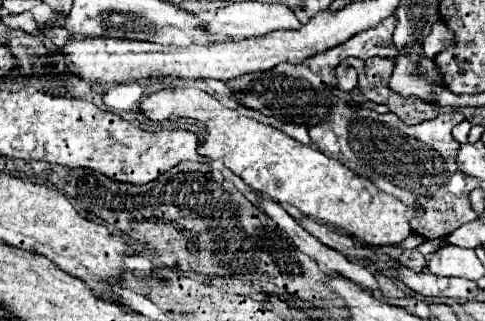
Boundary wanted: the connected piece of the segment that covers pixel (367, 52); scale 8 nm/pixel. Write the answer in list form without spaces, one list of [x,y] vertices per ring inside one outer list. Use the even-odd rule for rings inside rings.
[[[388,16],[378,26],[372,26],[368,30],[362,30],[360,34],[352,36],[348,42],[340,44],[336,48],[336,58],[342,62],[346,58],[394,58],[396,50],[392,44],[392,32],[394,32],[394,16]]]

